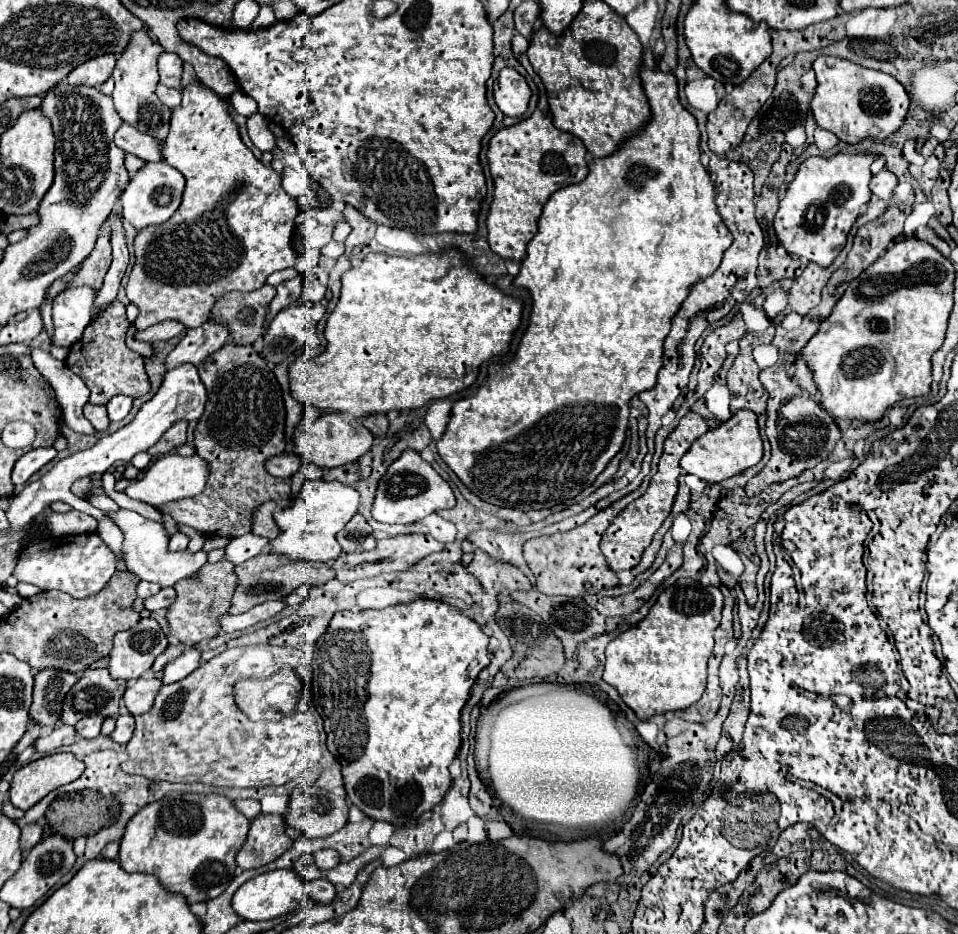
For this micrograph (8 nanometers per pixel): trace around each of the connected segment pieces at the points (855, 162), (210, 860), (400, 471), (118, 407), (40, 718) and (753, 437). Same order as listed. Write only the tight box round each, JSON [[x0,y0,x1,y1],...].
[[773,153,873,267],[119,793,251,903],[371,449,455,523],[107,395,133,421],[31,669,79,727],[681,411,763,483]]

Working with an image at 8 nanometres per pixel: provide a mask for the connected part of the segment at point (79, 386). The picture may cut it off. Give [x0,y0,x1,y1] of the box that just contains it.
[31,347,95,435]

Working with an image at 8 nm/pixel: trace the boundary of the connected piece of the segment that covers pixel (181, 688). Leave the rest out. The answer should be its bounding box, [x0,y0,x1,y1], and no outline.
[121,645,321,787]

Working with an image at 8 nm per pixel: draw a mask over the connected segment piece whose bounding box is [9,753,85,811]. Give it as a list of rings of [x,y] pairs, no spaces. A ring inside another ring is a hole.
[[[51,753],[17,769],[11,781],[11,803],[23,811],[39,803],[47,793],[81,777],[85,763],[73,753]]]

